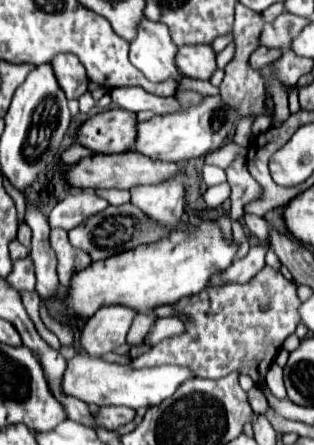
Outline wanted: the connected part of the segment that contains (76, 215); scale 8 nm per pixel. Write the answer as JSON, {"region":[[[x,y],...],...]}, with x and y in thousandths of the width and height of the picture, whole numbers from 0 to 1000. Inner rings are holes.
{"region":[[[255,431],[236,440],[210,440],[204,449],[191,449],[166,476],[159,476],[159,512],[197,512],[197,517],[229,517],[236,508],[248,508],[268,490],[325,476],[331,467],[344,467],[344,454],[312,445],[293,431]]]}

